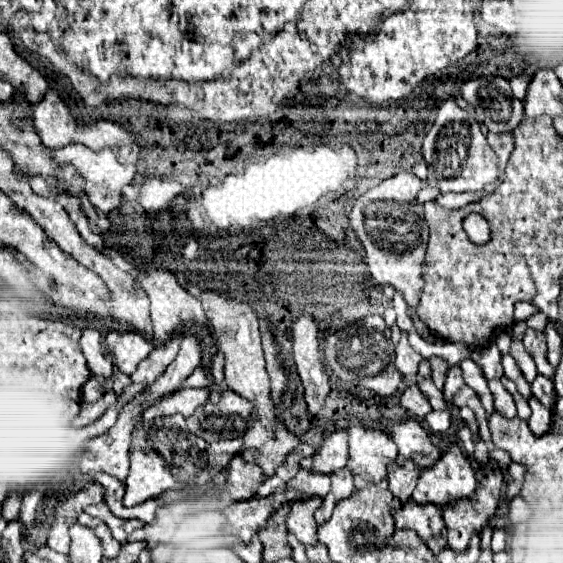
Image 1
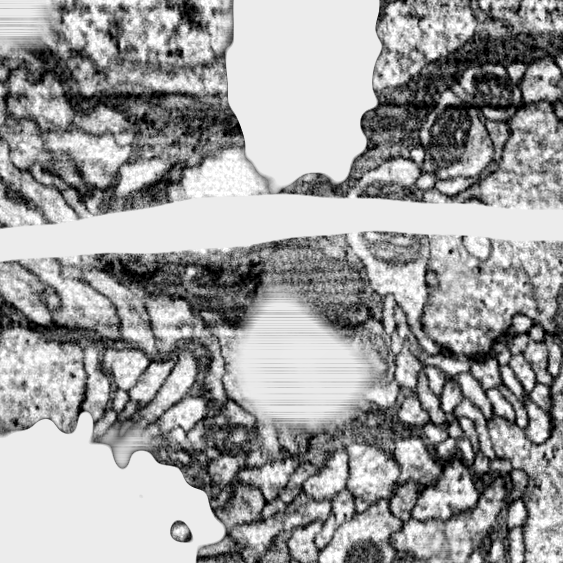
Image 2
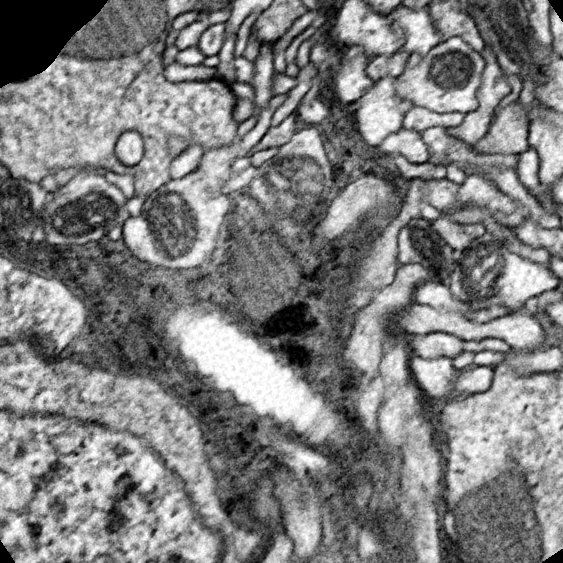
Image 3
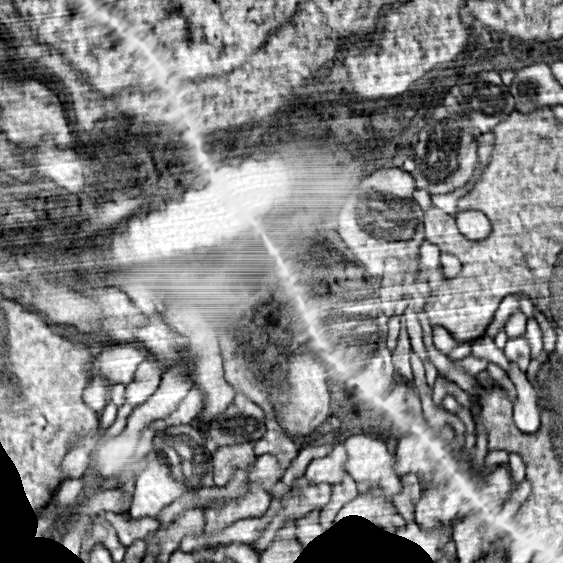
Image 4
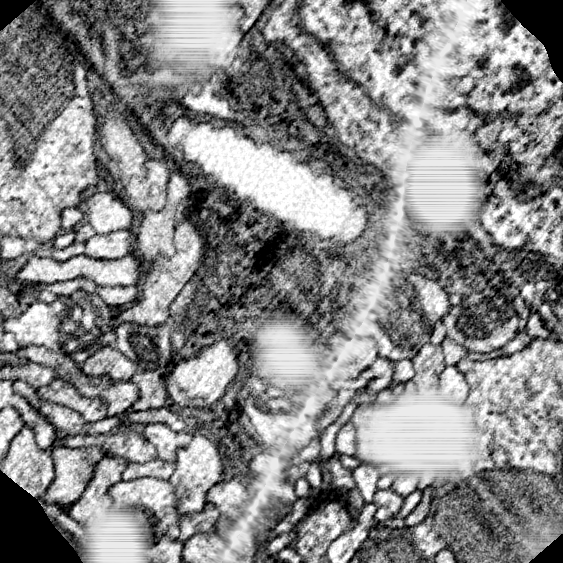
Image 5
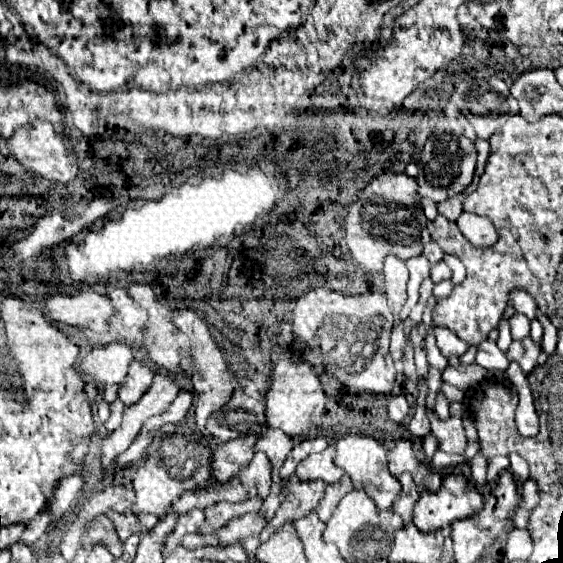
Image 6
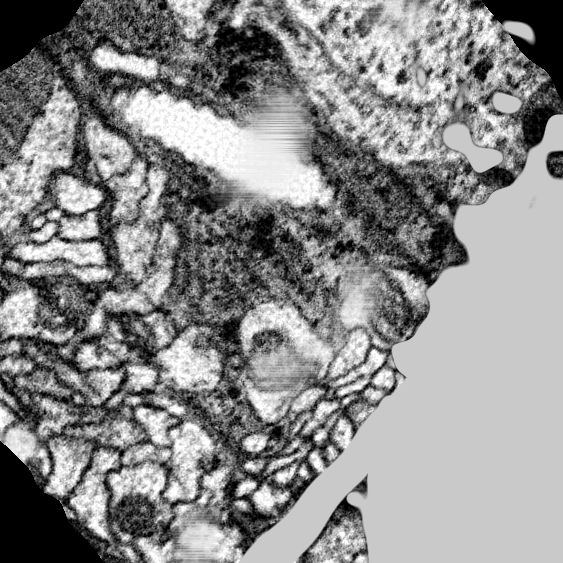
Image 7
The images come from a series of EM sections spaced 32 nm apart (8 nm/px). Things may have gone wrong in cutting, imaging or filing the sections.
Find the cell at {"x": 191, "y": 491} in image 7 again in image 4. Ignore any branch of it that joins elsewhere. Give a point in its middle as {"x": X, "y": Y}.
{"x": 370, "y": 462}

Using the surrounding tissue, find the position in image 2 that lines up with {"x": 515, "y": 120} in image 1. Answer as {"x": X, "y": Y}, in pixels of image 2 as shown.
{"x": 515, "y": 107}

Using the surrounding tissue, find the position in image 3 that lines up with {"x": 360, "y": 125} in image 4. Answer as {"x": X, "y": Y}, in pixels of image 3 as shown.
{"x": 110, "y": 297}

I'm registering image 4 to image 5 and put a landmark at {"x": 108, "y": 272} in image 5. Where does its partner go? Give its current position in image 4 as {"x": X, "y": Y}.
{"x": 161, "y": 403}

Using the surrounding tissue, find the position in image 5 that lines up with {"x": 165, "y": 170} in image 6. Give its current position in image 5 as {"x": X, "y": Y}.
{"x": 286, "y": 129}

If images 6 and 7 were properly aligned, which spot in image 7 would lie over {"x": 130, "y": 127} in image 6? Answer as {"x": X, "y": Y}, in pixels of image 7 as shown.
{"x": 279, "y": 58}

